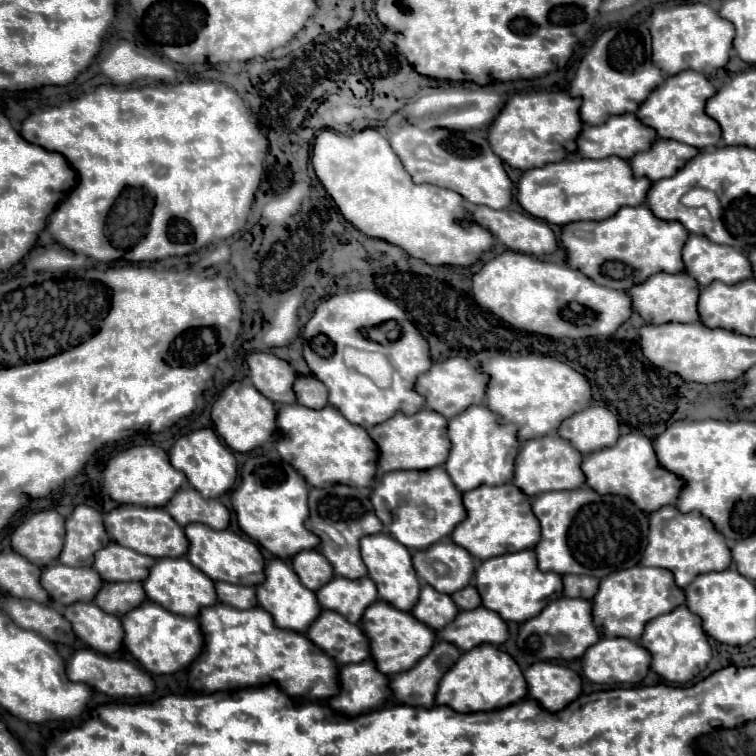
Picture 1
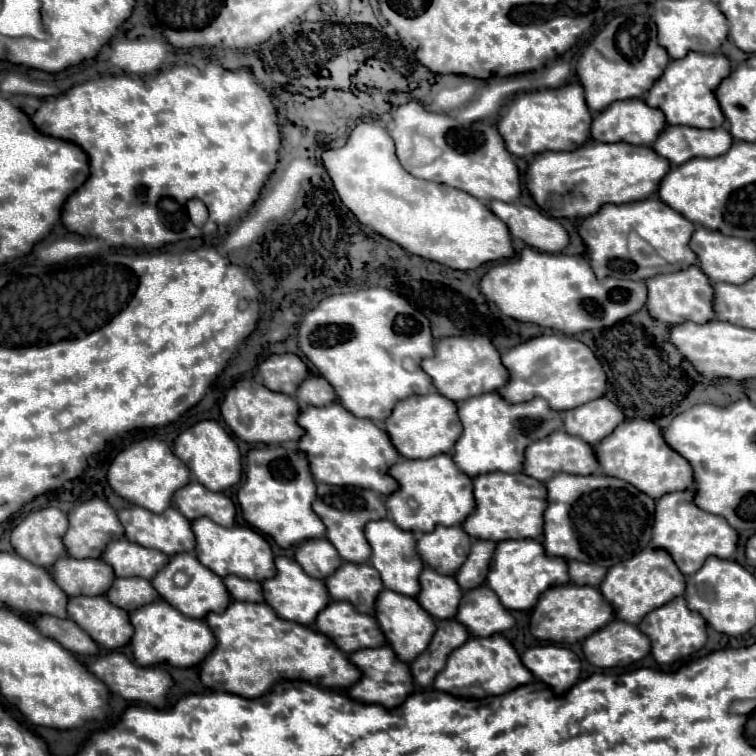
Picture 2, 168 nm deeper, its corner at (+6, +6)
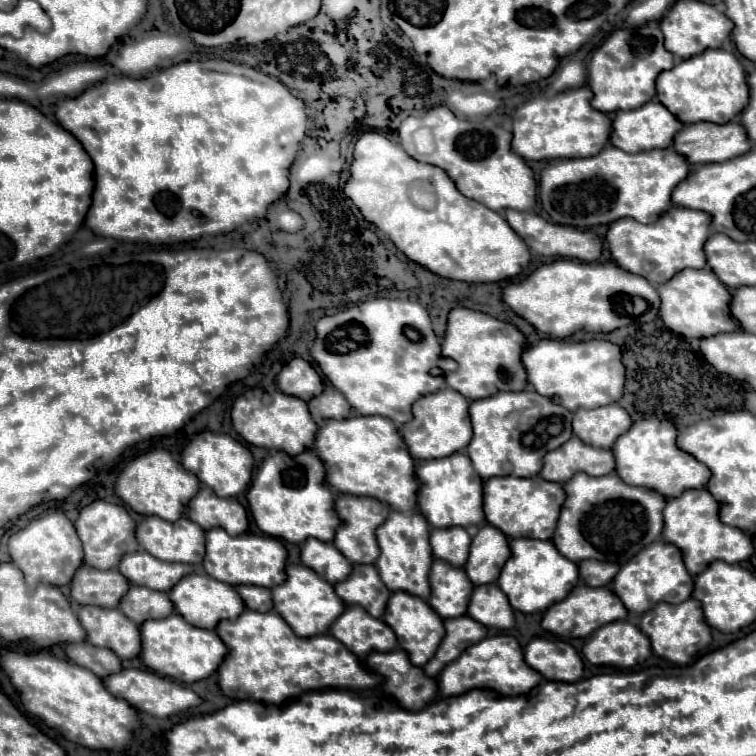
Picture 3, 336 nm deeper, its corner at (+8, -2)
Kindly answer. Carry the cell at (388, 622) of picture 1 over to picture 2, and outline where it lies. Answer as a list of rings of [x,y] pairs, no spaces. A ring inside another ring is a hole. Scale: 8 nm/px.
[[[382,590],[376,598],[374,604],[374,618],[380,624],[382,634],[386,636],[386,642],[392,646],[394,654],[398,660],[410,664],[410,660],[414,660],[414,656],[418,656],[420,652],[424,652],[428,648],[428,642],[434,636],[434,618],[416,602],[416,598],[404,596],[404,594],[396,594],[392,590]]]

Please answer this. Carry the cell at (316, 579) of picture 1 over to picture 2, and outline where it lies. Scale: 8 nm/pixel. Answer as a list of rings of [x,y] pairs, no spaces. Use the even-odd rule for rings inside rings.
[[[326,538],[302,542],[296,548],[294,558],[308,576],[318,580],[324,580],[326,576],[330,576],[330,572],[334,572],[342,564],[336,548]]]

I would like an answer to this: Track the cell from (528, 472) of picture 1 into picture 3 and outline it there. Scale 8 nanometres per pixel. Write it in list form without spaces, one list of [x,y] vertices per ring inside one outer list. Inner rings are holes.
[[[572,436],[572,440],[556,448],[556,452],[548,452],[548,456],[544,456],[544,468],[540,476],[544,480],[564,484],[576,472],[588,472],[590,476],[606,476],[614,470],[616,462],[612,450],[584,444],[578,436]]]

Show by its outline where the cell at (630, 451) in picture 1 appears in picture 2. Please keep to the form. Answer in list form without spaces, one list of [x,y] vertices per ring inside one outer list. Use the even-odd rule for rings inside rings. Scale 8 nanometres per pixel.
[[[636,418],[622,422],[610,436],[606,436],[600,444],[594,446],[594,454],[606,476],[626,480],[654,500],[662,498],[664,494],[686,490],[692,486],[690,464],[666,446],[660,428],[650,420]]]

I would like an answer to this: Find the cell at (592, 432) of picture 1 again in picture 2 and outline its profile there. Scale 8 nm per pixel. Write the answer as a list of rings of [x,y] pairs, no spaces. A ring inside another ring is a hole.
[[[596,398],[588,404],[564,412],[564,430],[582,438],[590,446],[596,446],[622,422],[622,410],[606,398]]]

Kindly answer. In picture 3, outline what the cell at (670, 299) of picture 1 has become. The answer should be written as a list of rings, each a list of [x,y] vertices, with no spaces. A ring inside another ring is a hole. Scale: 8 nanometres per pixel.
[[[710,266],[702,270],[682,270],[678,272],[670,282],[658,286],[662,306],[660,306],[660,318],[664,324],[686,336],[686,338],[706,338],[716,336],[722,332],[734,332],[738,330],[738,320],[730,316],[730,304],[732,304],[732,292],[718,280],[718,276],[712,272]]]

